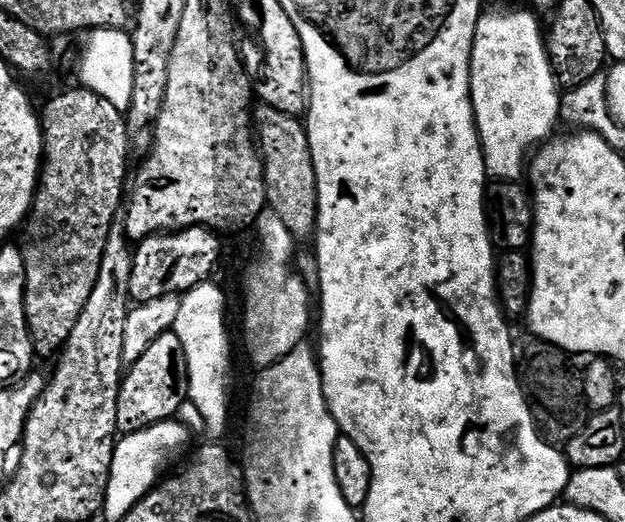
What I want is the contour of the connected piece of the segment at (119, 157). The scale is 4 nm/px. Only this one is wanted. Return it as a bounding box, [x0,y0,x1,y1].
[18,90,130,356]

